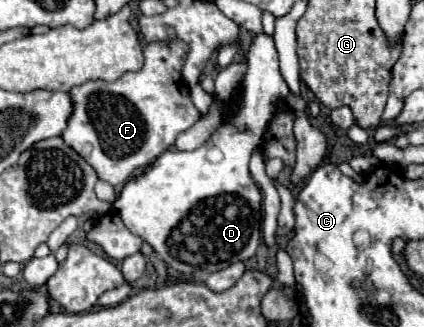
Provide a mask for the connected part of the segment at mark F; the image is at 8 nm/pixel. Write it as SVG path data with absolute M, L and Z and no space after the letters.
M179 40L147 44L143 48L145 66L139 72L127 72L115 82L85 82L71 90L75 110L61 138L95 168L101 180L123 186L137 170L153 164L157 156L173 146L181 132L201 118L177 68L177 64L183 64L185 52L187 46Z

